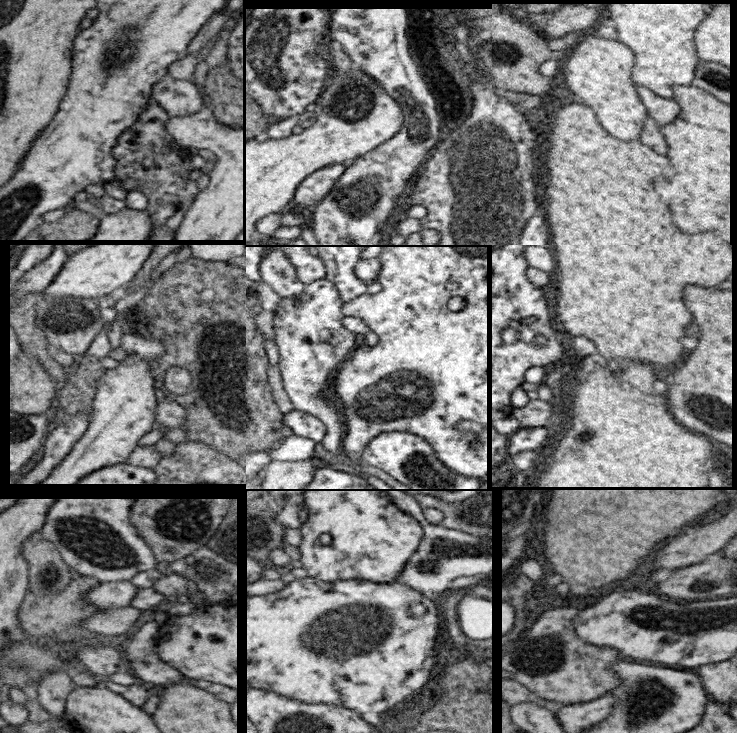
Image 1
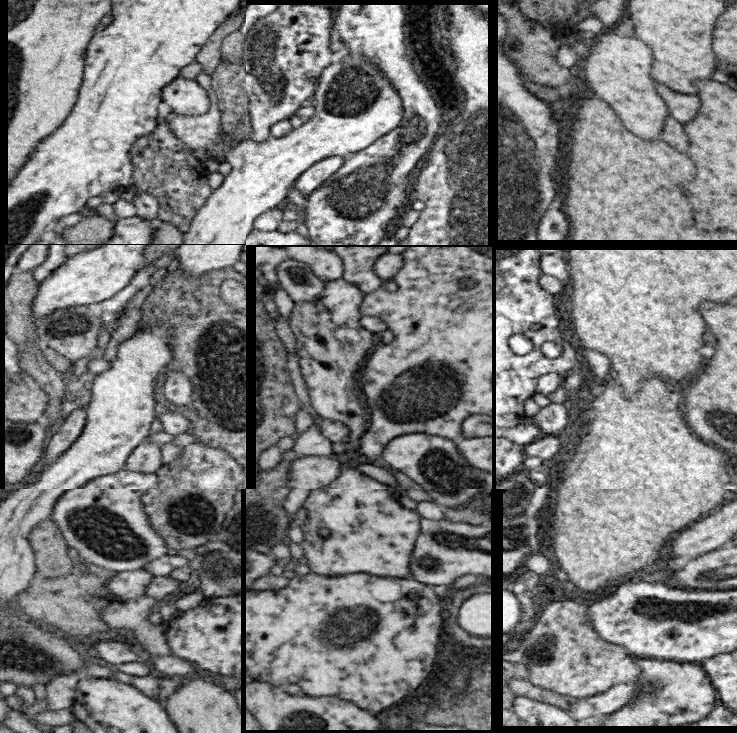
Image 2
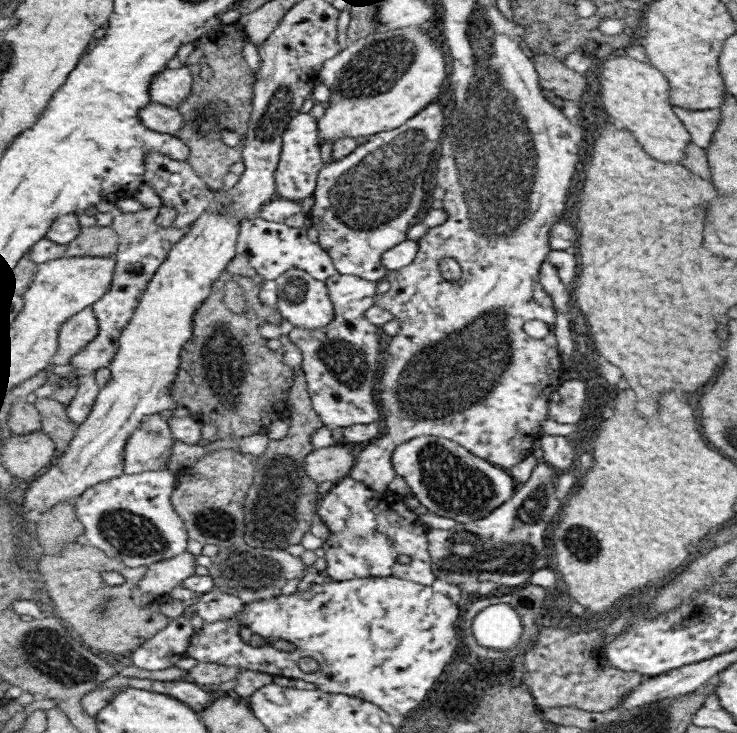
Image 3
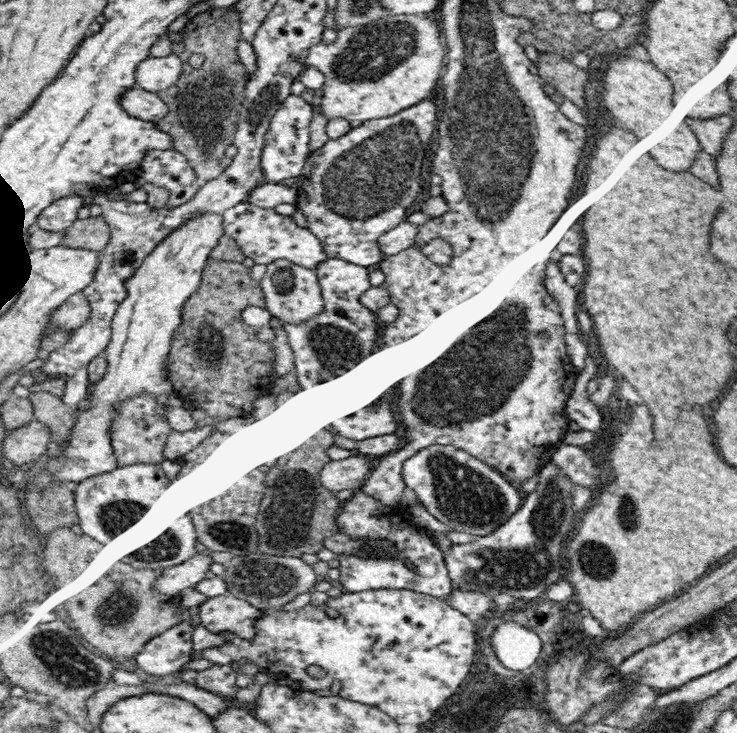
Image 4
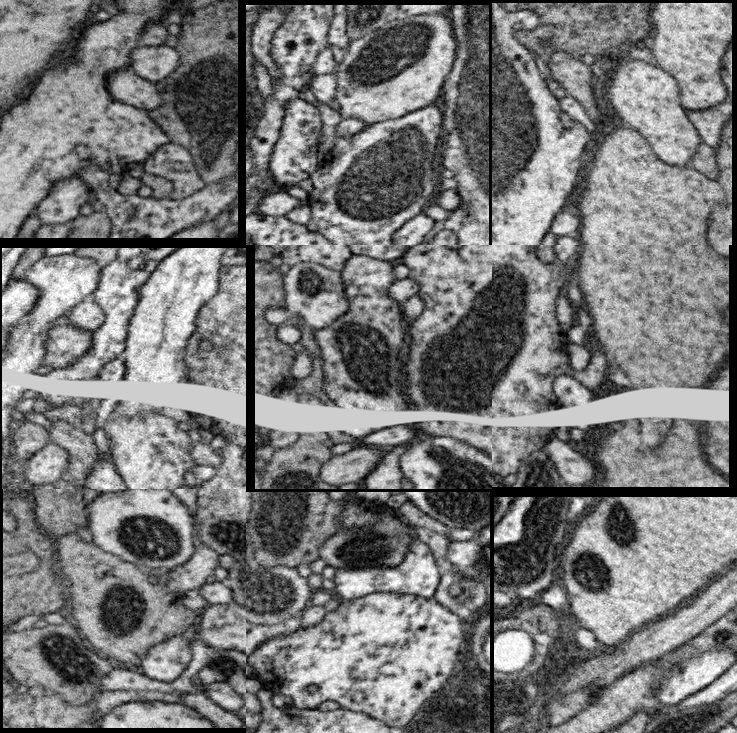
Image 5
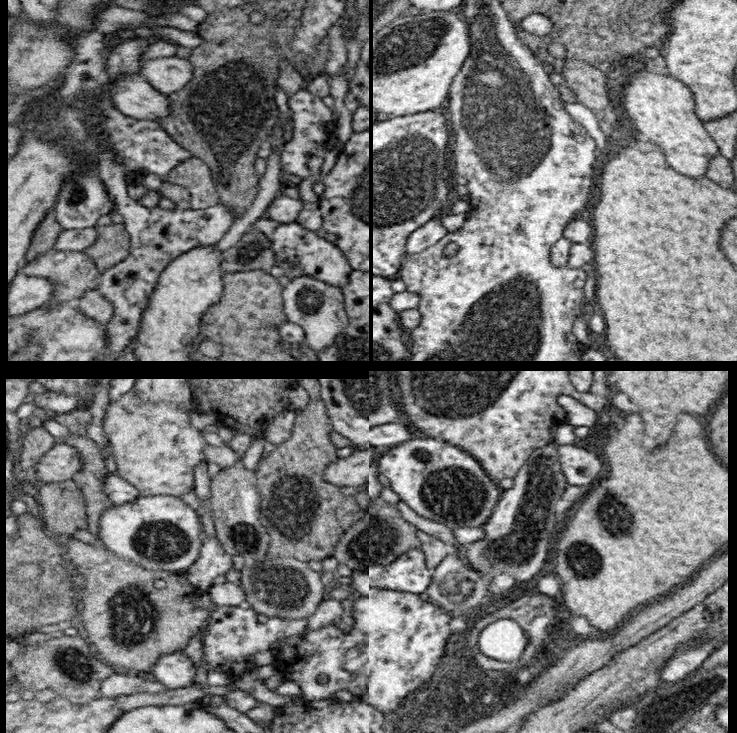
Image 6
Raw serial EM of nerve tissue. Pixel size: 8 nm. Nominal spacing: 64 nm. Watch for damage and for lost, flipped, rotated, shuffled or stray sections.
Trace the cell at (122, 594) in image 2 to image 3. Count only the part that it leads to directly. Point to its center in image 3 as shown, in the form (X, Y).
(161, 578)

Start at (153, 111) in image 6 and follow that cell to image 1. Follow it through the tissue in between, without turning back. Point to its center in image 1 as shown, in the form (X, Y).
(260, 177)

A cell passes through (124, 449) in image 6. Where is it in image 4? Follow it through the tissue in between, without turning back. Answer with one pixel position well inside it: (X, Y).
(139, 431)

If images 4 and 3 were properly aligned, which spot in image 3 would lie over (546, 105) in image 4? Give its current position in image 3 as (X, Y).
(550, 110)

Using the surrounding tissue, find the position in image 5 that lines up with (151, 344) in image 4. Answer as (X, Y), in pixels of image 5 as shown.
(164, 351)

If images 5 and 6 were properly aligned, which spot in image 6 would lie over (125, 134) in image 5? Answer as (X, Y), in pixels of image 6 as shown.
(141, 147)

